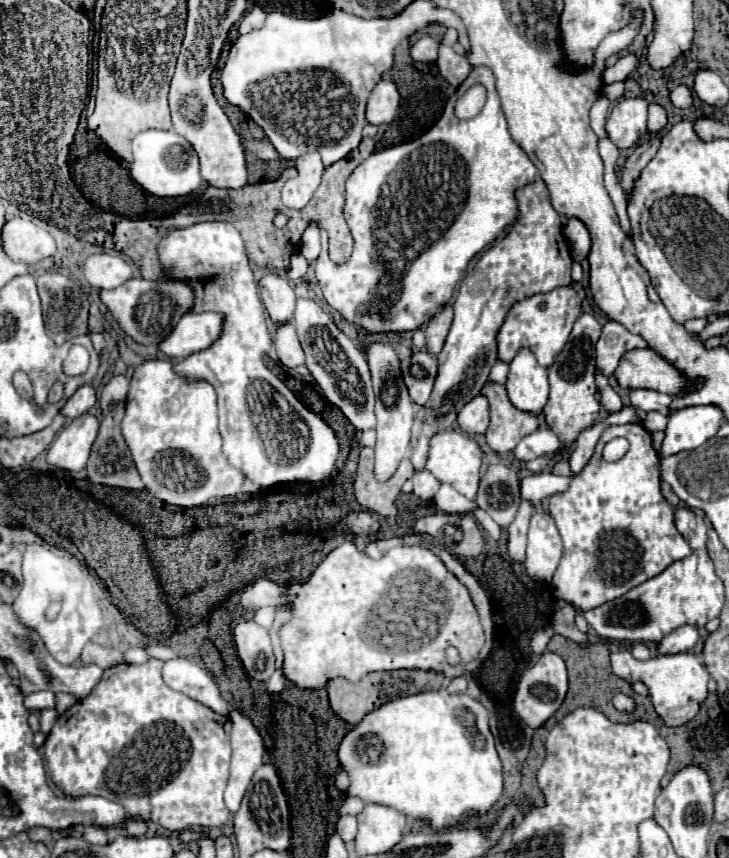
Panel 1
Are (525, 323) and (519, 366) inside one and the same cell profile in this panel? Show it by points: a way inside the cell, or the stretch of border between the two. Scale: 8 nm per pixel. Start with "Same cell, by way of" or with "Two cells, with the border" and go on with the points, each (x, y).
Two cells, with the border (508, 363), (511, 362), (520, 349), (529, 349), (532, 350), (532, 353), (535, 353), (537, 362), (541, 366), (547, 367)

